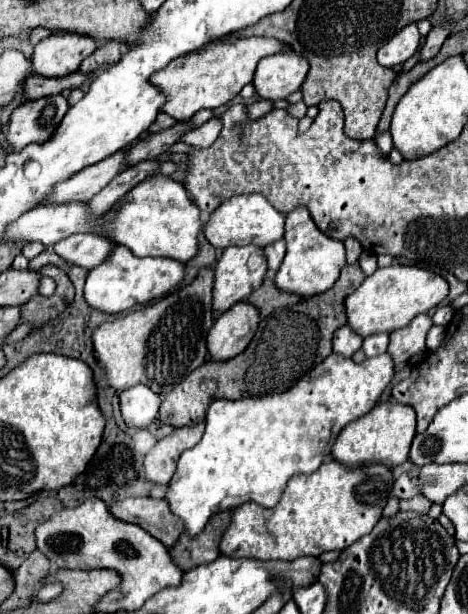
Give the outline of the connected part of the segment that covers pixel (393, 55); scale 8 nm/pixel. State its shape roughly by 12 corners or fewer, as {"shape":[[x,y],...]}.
{"shape":[[410,23],[378,49],[384,67],[402,65],[418,51],[420,31]]}

